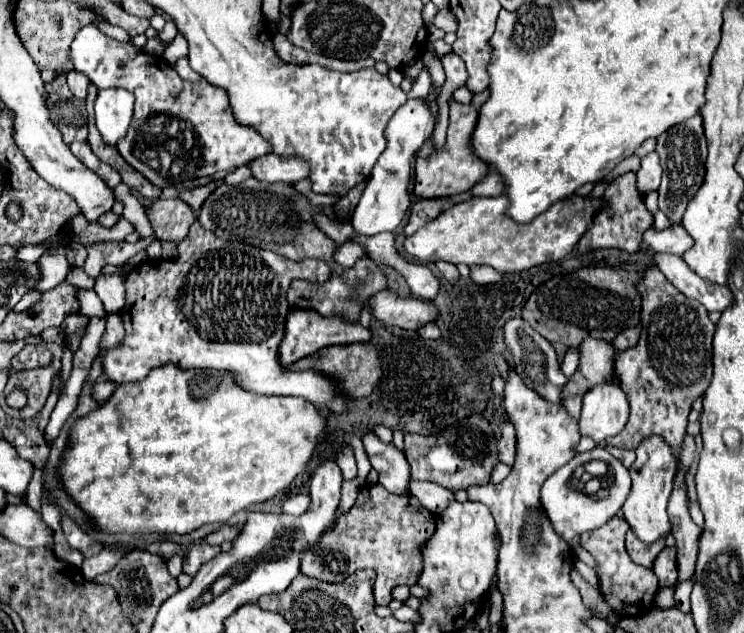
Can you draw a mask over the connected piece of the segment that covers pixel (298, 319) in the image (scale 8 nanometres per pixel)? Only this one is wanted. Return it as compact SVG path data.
M294 309L288 313L286 317L286 327L284 327L284 339L280 343L280 353L278 353L278 361L282 367L288 367L292 363L296 363L300 357L306 357L308 353L316 353L324 347L330 345L348 345L348 343L356 343L356 341L370 341L372 333L370 329L364 329L360 323L352 325L348 321L334 319L334 317L322 317L316 311L310 309Z

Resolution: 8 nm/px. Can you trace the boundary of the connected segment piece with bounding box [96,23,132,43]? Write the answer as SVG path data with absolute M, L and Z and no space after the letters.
M96 23L100 27L100 31L104 31L110 39L116 39L116 41L122 41L122 43L130 43L132 37L122 29L122 27L114 27L110 23Z

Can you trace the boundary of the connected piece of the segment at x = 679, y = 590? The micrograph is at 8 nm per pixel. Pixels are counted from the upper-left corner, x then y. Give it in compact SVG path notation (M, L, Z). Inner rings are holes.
M692 575L688 581L682 581L680 585L676 585L674 605L676 605L680 611L684 611L684 613L690 613L690 594L694 583L695 575Z

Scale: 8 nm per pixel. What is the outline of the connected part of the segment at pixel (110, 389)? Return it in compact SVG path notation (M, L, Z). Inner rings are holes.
M100 379L96 385L94 385L94 391L92 391L92 397L96 403L104 403L108 401L108 397L114 393L116 385L112 385L108 379Z

